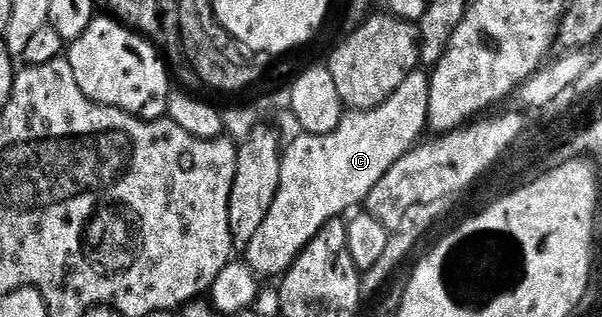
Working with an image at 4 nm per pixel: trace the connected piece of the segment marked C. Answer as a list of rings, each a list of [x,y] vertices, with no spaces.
[[[417,70],[415,72],[411,72],[411,74],[408,75],[408,77],[406,78],[406,82],[402,82],[402,86],[398,86],[398,90],[394,90],[394,94],[390,94],[390,98],[386,98],[386,102],[382,102],[382,106],[380,108],[371,108],[370,110],[366,110],[365,112],[357,112],[355,110],[349,111],[346,115],[344,115],[344,117],[341,118],[340,124],[330,134],[318,134],[317,136],[309,136],[307,134],[302,134],[300,135],[300,137],[298,137],[298,139],[291,141],[291,143],[289,143],[287,147],[283,149],[280,158],[280,161],[282,162],[282,178],[278,182],[278,194],[274,198],[274,206],[270,206],[270,214],[266,214],[265,220],[262,221],[262,227],[259,228],[259,230],[257,230],[256,233],[254,233],[254,239],[252,239],[252,241],[250,242],[250,246],[248,247],[246,253],[246,263],[248,267],[251,268],[252,271],[256,273],[257,277],[260,278],[265,278],[264,276],[276,276],[275,278],[283,277],[284,273],[287,272],[289,268],[291,268],[292,263],[294,263],[297,260],[297,258],[300,257],[300,251],[304,249],[304,247],[307,246],[308,243],[310,243],[310,241],[314,238],[314,234],[318,234],[318,230],[322,226],[326,226],[326,222],[330,222],[331,220],[335,220],[337,218],[343,217],[345,215],[343,212],[349,211],[348,213],[351,213],[353,210],[356,210],[356,209],[351,210],[351,208],[356,208],[359,206],[359,204],[361,207],[361,205],[363,205],[365,201],[367,201],[368,195],[370,194],[370,190],[374,190],[374,186],[377,184],[378,178],[382,178],[382,174],[386,174],[386,170],[390,170],[390,166],[394,166],[394,162],[398,162],[398,158],[402,158],[405,154],[407,154],[407,152],[409,152],[409,150],[411,150],[411,148],[415,148],[418,141],[421,139],[421,137],[425,135],[425,133],[423,134],[423,132],[426,132],[426,129],[428,128],[429,110],[430,110],[430,76],[427,71]]]

